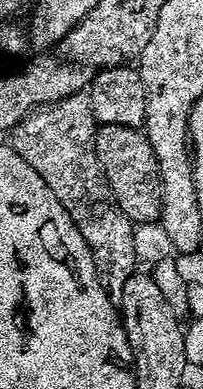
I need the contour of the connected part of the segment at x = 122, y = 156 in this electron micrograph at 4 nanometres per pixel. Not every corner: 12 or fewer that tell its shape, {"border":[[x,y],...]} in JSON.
{"border":[[100,124],[95,153],[135,225],[158,222],[158,159],[140,128]]}

